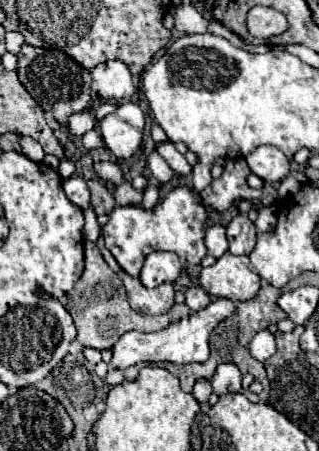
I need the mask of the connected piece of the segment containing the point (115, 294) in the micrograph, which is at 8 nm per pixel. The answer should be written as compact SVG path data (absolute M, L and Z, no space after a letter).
M84 241L84 255L86 255L86 269L82 277L78 279L78 283L74 285L74 291L68 295L68 303L66 303L66 309L70 311L74 325L76 325L76 340L80 341L84 347L92 347L100 351L111 349L114 341L118 341L118 337L122 337L122 333L126 331L134 331L134 329L136 331L160 331L171 323L190 315L191 310L185 303L174 304L168 313L156 315L156 317L136 313L126 299L122 279L118 277L118 273L114 273L108 267L96 243Z

